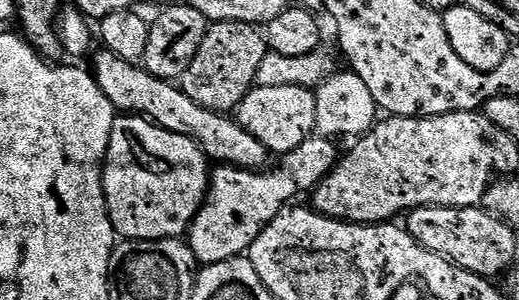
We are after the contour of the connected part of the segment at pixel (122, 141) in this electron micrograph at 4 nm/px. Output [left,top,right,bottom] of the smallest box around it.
[103,116,211,242]

